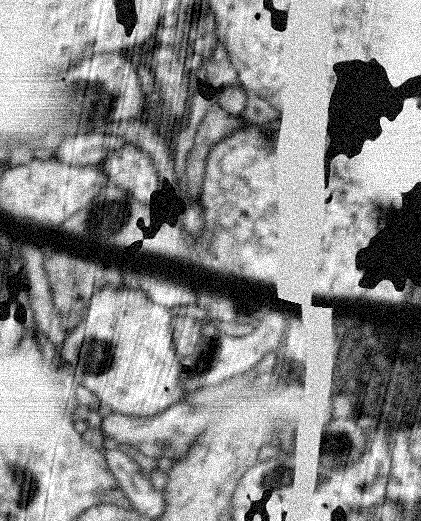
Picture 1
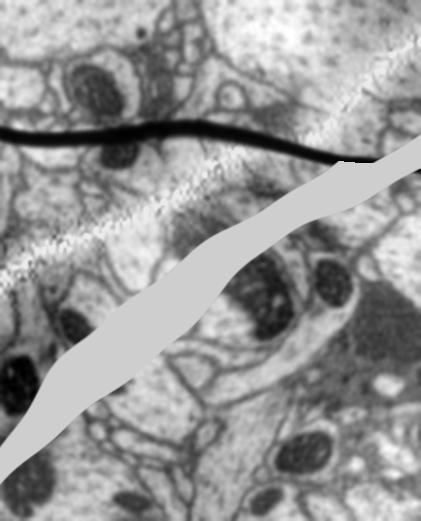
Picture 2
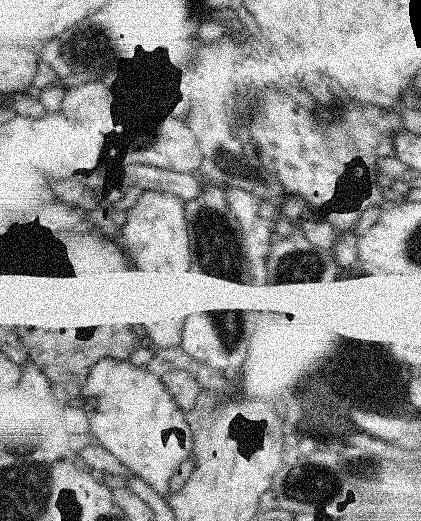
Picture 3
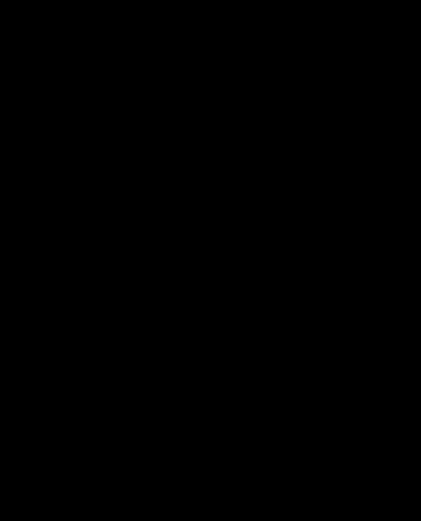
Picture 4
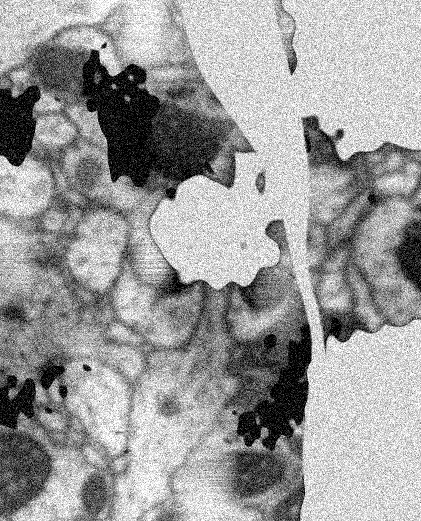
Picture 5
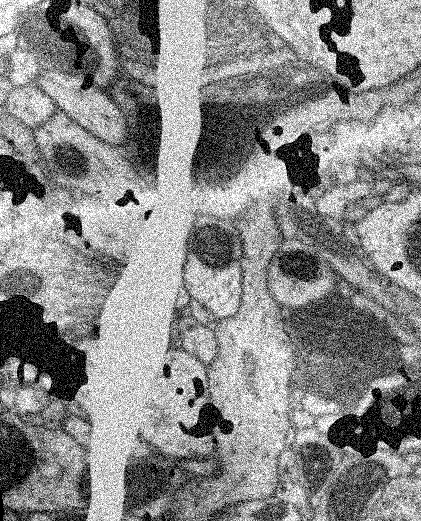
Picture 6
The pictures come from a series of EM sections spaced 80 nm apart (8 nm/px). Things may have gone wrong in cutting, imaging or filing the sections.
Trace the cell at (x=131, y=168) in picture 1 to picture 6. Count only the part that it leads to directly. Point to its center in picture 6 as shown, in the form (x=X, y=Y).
(x=93, y=108)

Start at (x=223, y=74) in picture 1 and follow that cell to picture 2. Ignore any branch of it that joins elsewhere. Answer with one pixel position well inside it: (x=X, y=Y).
(x=180, y=145)

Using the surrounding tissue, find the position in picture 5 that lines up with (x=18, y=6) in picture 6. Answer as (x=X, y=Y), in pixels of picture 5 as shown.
(x=24, y=39)

